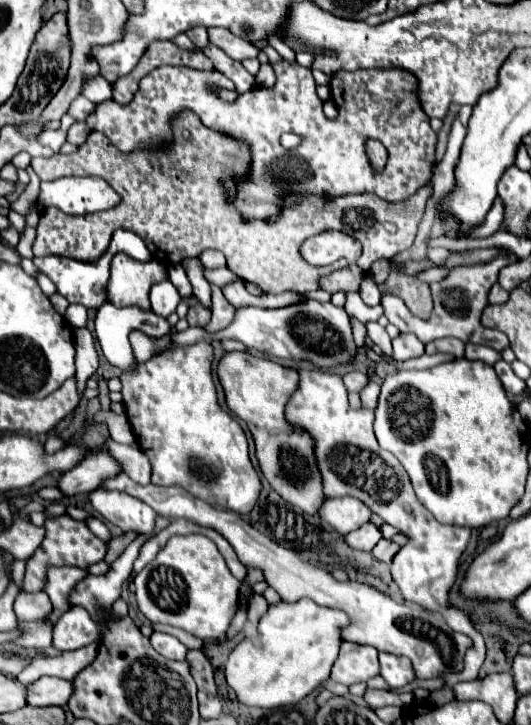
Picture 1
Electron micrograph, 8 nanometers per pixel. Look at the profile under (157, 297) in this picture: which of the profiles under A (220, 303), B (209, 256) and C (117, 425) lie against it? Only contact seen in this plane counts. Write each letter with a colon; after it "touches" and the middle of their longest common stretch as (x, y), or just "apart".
A: apart
B: apart
C: apart

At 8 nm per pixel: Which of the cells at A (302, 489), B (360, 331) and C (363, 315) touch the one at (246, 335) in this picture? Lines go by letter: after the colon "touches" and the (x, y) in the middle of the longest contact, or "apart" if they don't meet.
A: touches (264, 355)
B: touches (352, 334)
C: touches (346, 313)

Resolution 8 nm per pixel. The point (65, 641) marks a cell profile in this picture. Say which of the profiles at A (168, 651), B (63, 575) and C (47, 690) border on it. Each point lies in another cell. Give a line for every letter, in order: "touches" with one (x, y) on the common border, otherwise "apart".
A: apart
B: touches (61, 615)
C: apart

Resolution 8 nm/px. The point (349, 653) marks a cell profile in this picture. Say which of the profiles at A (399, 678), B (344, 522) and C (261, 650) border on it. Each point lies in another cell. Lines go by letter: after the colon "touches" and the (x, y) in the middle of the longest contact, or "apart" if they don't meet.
A: touches (379, 663)
B: apart
C: touches (334, 660)

